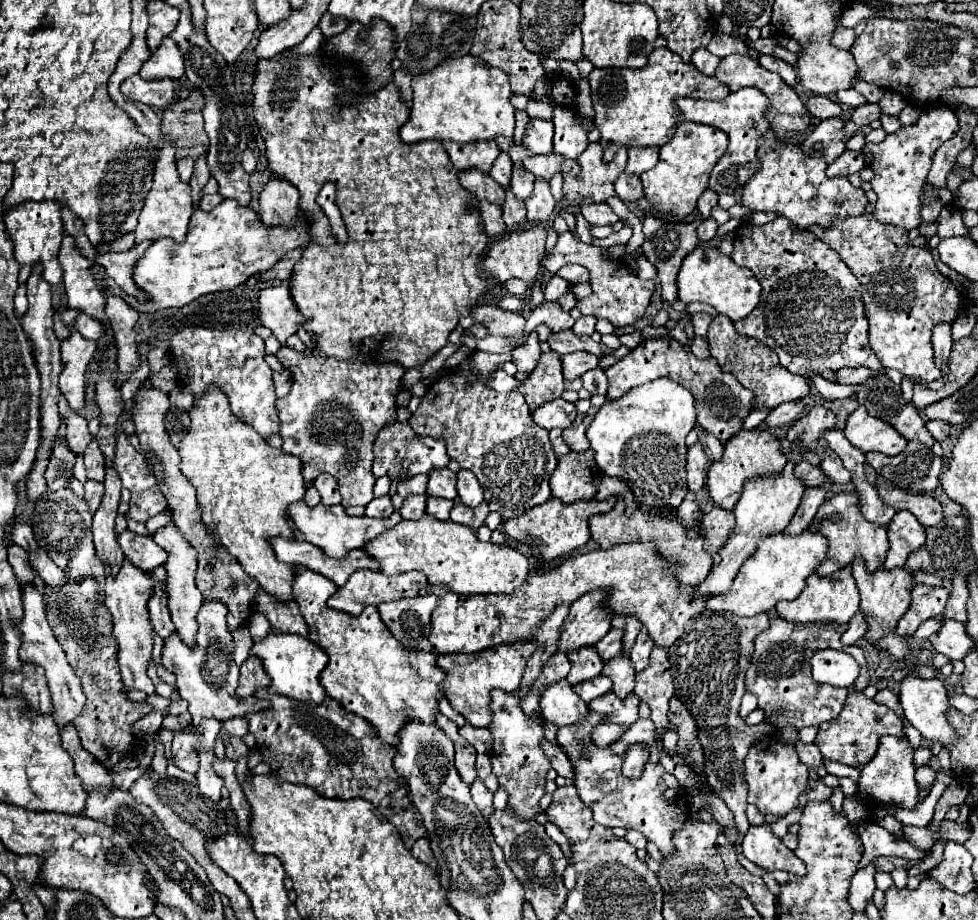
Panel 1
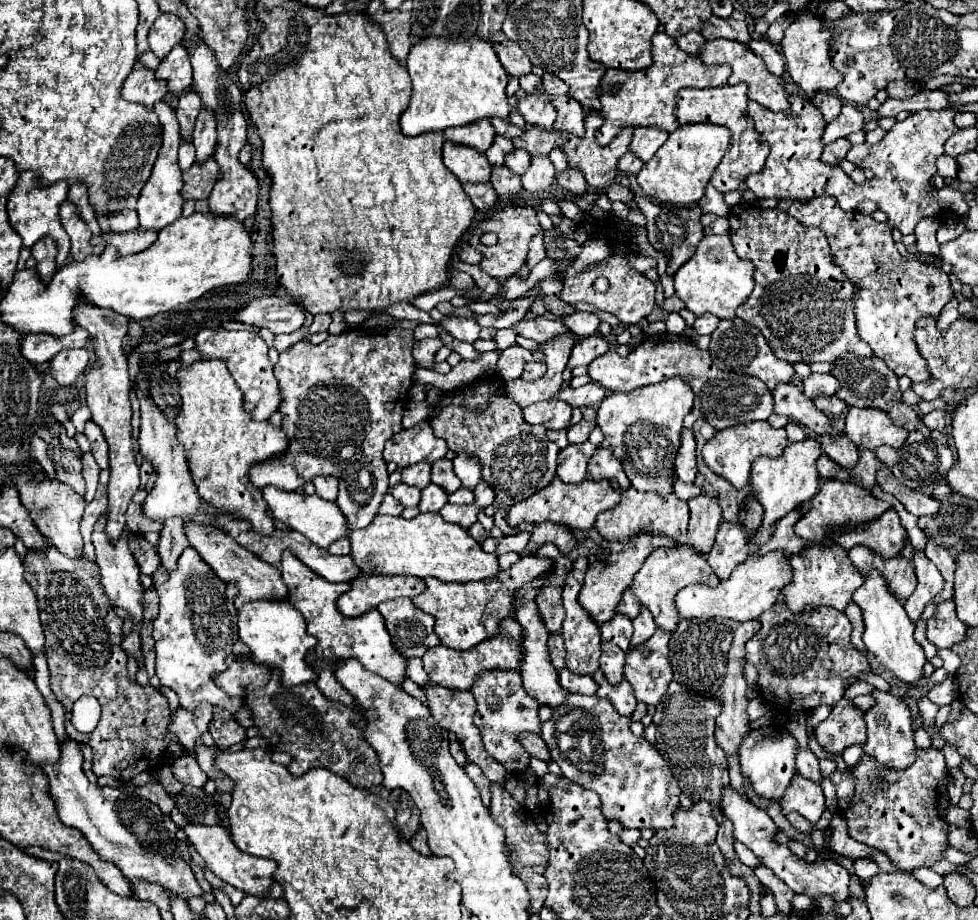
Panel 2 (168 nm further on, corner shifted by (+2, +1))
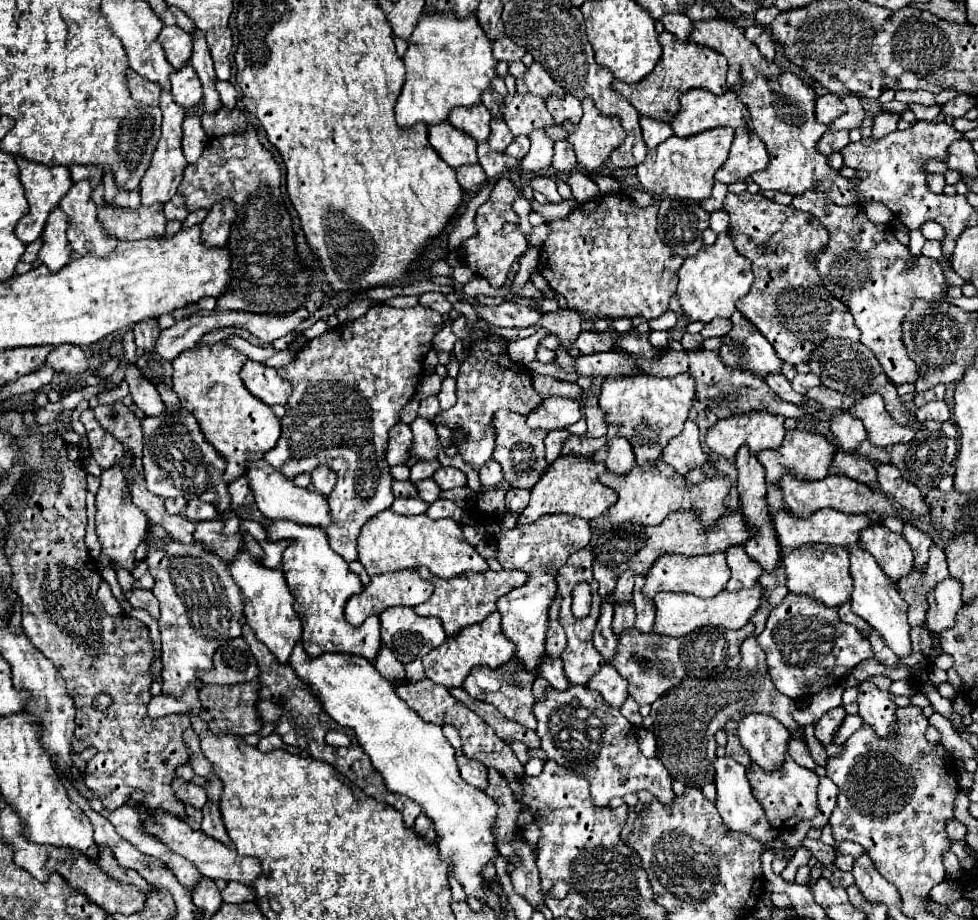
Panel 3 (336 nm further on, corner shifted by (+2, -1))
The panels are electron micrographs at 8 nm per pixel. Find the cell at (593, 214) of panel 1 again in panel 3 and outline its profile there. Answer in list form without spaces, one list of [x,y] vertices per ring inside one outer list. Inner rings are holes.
[[[556,141],[554,143],[554,157],[552,157],[552,167],[558,173],[572,173],[578,163],[576,157],[572,155],[572,145],[568,141]]]

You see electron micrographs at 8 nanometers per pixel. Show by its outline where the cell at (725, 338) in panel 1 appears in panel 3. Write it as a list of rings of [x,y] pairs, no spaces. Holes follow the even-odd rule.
[[[738,311],[732,315],[732,329],[720,339],[718,355],[724,365],[748,369],[758,377],[782,373],[782,361],[766,337]]]

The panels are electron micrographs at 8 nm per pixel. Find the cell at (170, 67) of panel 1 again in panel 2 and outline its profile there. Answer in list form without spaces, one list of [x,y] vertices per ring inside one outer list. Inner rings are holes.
[[[176,45],[172,53],[162,59],[160,67],[156,69],[156,77],[168,83],[170,95],[180,95],[188,87],[192,87],[192,67],[188,51],[182,45]]]

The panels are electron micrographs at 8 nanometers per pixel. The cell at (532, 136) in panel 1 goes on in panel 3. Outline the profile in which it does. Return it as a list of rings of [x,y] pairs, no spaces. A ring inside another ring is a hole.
[[[534,63],[526,75],[522,79],[516,81],[516,91],[518,95],[538,95],[542,97],[544,101],[550,99],[550,97],[558,97],[558,99],[564,99],[564,91],[554,83],[554,79],[538,67],[538,63]]]

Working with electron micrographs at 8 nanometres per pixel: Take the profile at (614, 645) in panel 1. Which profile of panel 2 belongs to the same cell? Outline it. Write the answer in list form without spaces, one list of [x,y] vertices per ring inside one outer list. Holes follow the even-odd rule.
[[[620,613],[612,617],[612,621],[606,621],[602,627],[602,641],[618,645],[622,651],[630,647],[630,637],[632,637],[632,621]]]

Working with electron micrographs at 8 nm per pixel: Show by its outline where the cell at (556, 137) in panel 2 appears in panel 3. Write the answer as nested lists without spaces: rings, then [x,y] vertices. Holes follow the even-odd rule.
[[[508,95],[504,99],[502,113],[514,137],[528,137],[532,131],[546,131],[556,125],[544,101],[536,99],[536,95]]]

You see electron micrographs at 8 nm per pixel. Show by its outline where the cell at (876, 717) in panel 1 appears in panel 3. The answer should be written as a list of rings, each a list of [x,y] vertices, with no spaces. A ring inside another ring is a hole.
[[[836,707],[836,709],[826,711],[826,713],[818,719],[818,723],[814,725],[814,729],[816,729],[816,739],[818,739],[822,745],[832,745],[832,743],[834,743],[834,737],[836,737],[836,731],[838,731],[838,727],[842,725],[844,717],[846,717],[844,707]]]

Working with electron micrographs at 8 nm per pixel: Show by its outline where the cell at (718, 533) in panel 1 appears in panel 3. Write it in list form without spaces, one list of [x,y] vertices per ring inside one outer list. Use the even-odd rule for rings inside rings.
[[[736,545],[728,547],[726,549],[726,561],[728,561],[728,567],[732,571],[732,577],[726,585],[728,591],[746,589],[746,587],[756,585],[756,581],[762,573],[762,567],[760,567],[760,563],[756,563],[754,559],[748,557],[744,547],[736,547]]]

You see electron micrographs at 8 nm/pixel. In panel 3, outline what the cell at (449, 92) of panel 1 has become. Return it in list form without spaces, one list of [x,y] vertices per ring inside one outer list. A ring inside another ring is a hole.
[[[424,13],[420,17],[402,61],[406,65],[406,83],[396,101],[398,127],[412,127],[420,121],[438,125],[448,119],[452,109],[480,103],[482,93],[492,91],[498,63],[474,15],[456,21],[454,15],[442,17],[434,13]]]

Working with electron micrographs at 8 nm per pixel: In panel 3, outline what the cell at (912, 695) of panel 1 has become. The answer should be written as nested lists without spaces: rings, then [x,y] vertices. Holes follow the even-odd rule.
[[[858,545],[848,547],[850,551],[850,571],[854,577],[854,593],[852,593],[852,611],[862,617],[880,637],[886,641],[886,647],[892,649],[892,653],[898,659],[904,659],[912,653],[912,643],[910,643],[910,625],[908,625],[908,603],[900,597],[896,583],[884,575],[880,565],[868,551],[862,551]]]

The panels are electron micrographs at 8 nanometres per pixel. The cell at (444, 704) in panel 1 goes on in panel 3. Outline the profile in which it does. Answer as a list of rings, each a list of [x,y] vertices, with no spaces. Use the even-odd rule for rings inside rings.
[[[414,659],[414,661],[406,663],[404,667],[406,667],[406,679],[408,679],[408,681],[422,681],[422,679],[426,677],[420,659]]]

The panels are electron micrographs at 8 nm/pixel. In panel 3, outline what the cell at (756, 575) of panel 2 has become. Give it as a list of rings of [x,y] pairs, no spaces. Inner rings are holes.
[[[760,583],[752,585],[750,589],[740,589],[740,591],[726,591],[724,589],[710,599],[702,599],[702,597],[692,595],[692,593],[658,593],[654,599],[654,607],[656,607],[654,631],[660,635],[684,637],[684,635],[692,633],[694,629],[700,629],[706,625],[740,629],[758,611],[762,597],[764,597],[764,587]]]

